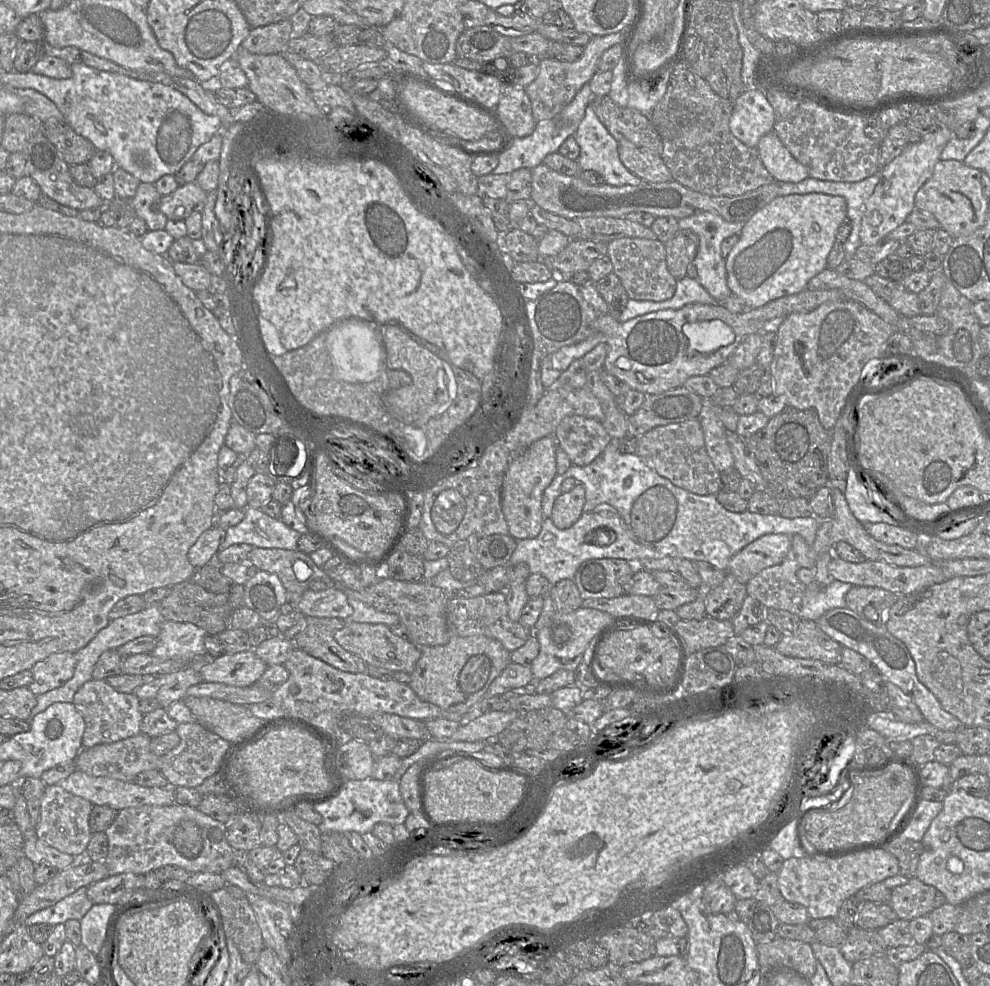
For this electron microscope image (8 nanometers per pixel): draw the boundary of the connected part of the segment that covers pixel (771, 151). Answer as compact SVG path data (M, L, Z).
M774 130L759 140L756 149L775 181L797 183L810 177L807 168L792 156Z

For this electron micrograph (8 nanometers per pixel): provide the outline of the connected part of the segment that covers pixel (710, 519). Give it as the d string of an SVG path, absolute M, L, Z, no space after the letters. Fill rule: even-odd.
M602 452L596 459L594 459L590 464L585 466L578 466L571 464L568 470L563 474L557 474L548 487L544 490L542 497L542 511L544 519L542 522L542 528L537 537L532 539L520 539L516 540L516 548L509 559L509 565L516 565L519 563L525 563L528 566L530 574L541 574L544 576L551 586L555 585L557 582L563 579L573 580L575 573L579 566L588 560L592 559L603 559L603 558L613 558L613 559L623 559L629 563L638 563L643 559L659 559L664 557L678 557L691 560L693 562L705 561L711 563L713 566L720 570L727 570L728 563L730 559L741 551L748 544L758 539L759 537L766 534L787 534L787 535L801 535L808 545L812 545L816 538L817 530L820 526L820 521L817 517L798 517L798 518L785 518L781 515L762 515L758 513L753 513L748 510L742 513L734 513L725 509L720 502L717 500L716 495L698 495L689 492L683 488L674 485L667 478L659 475L654 469L650 468L644 460L637 454L621 453L616 452ZM569 478L576 478L579 483L582 483L585 487L586 502L584 504L582 514L578 521L573 524L570 528L561 530L555 526L552 519L550 519L552 508L555 499L562 493L561 485L562 482Z

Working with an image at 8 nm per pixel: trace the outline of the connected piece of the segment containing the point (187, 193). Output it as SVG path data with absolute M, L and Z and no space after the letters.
M191 182L161 196L159 209L169 220L184 221L192 213L202 212L206 198L207 192L196 182Z

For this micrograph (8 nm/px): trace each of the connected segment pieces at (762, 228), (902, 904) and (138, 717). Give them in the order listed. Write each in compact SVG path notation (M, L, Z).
M809 193L776 197L743 225L738 242L725 258L727 285L732 294L755 309L805 290L809 281L827 268L827 257L836 241L837 230L846 218L847 202L842 196Z
M916 877L909 878L906 884L893 888L888 902L899 919L908 921L928 916L945 903L946 899L939 890Z
M91 679L84 683L75 693L73 704L85 722L82 748L114 743L141 733L143 714L139 708L140 699L134 693L115 690L105 680Z

